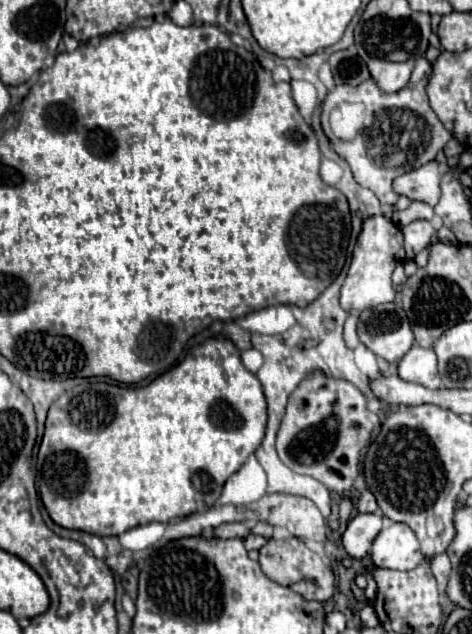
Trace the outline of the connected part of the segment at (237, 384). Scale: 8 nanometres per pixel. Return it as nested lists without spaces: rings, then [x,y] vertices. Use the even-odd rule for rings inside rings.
[[[222,336],[210,338],[204,344],[194,346],[180,364],[176,364],[172,370],[164,372],[162,376],[158,376],[156,380],[152,380],[148,386],[142,386],[142,388],[126,388],[126,386],[86,380],[86,382],[66,390],[50,406],[48,420],[46,420],[46,432],[44,432],[38,460],[36,460],[40,498],[50,514],[50,518],[58,526],[64,526],[70,530],[84,530],[84,532],[96,534],[96,536],[120,536],[122,532],[142,526],[142,524],[148,524],[148,522],[170,522],[176,516],[186,516],[190,512],[202,512],[216,504],[224,482],[246,462],[246,458],[250,454],[256,452],[256,448],[264,440],[266,420],[268,420],[266,398],[262,392],[260,380],[256,378],[256,374],[252,374],[244,368],[242,360],[240,360],[240,352],[232,344],[232,340],[222,338]]]

